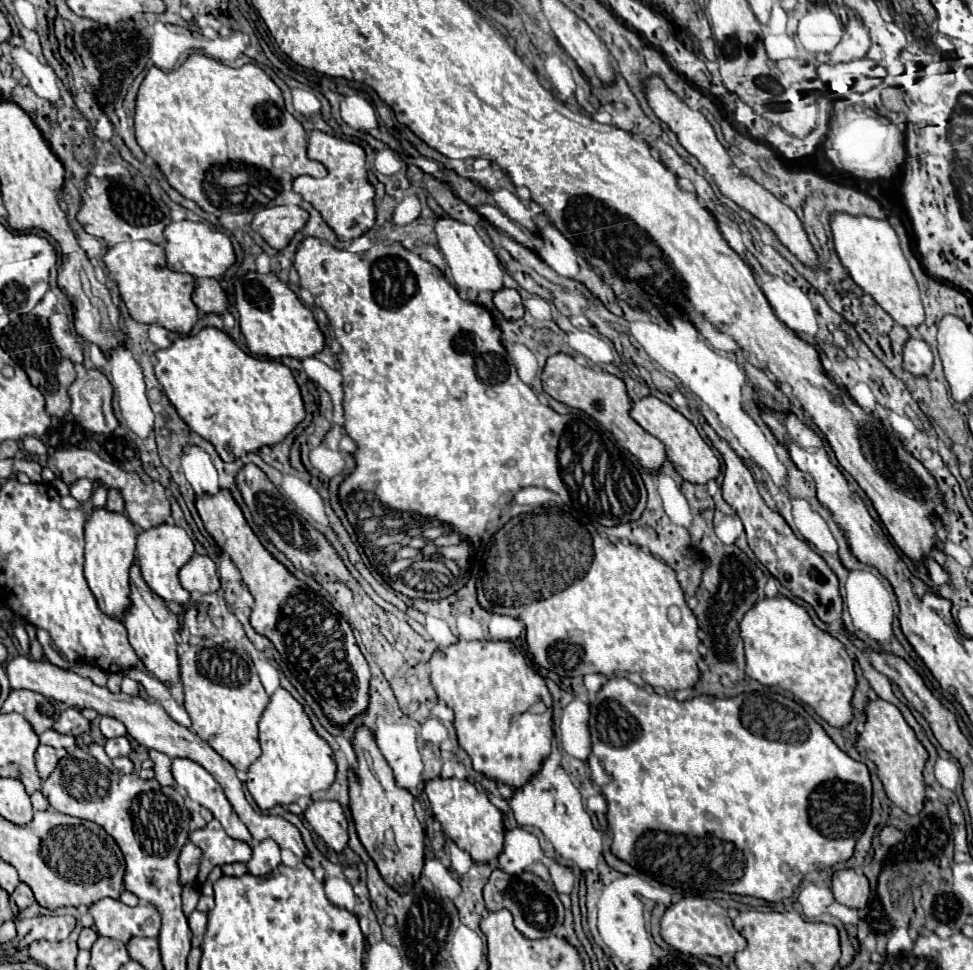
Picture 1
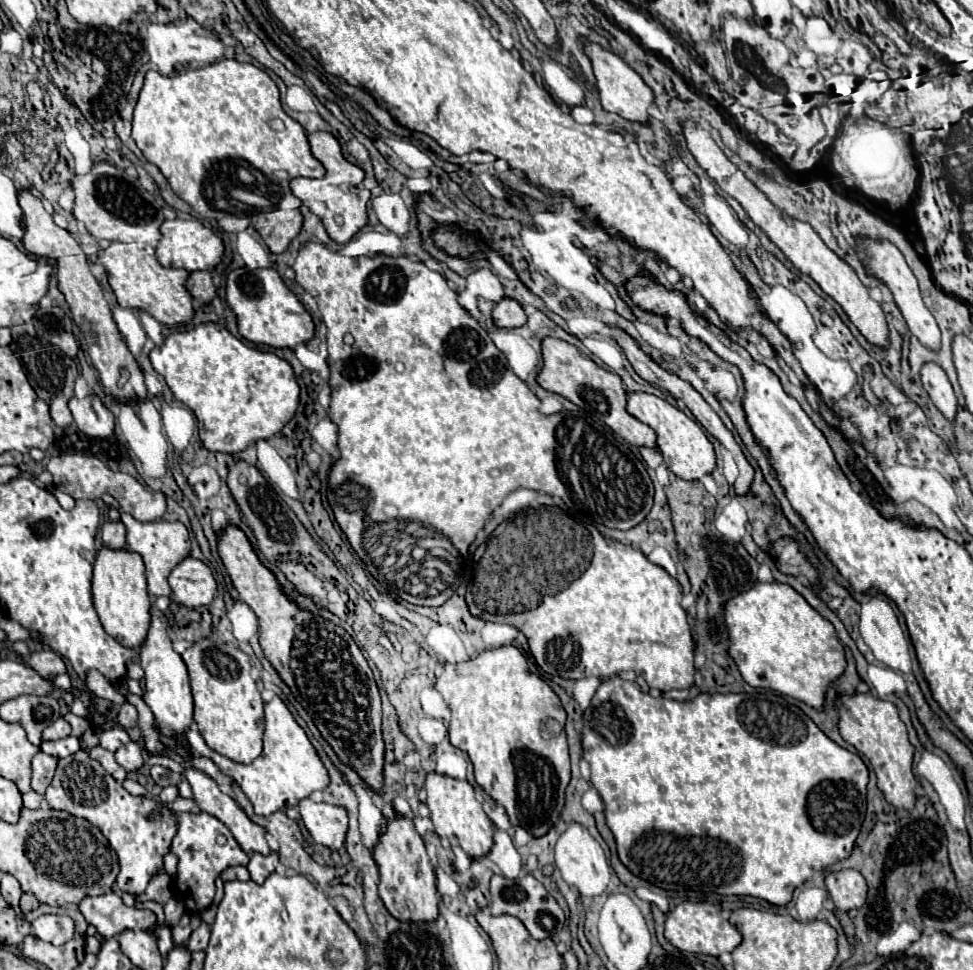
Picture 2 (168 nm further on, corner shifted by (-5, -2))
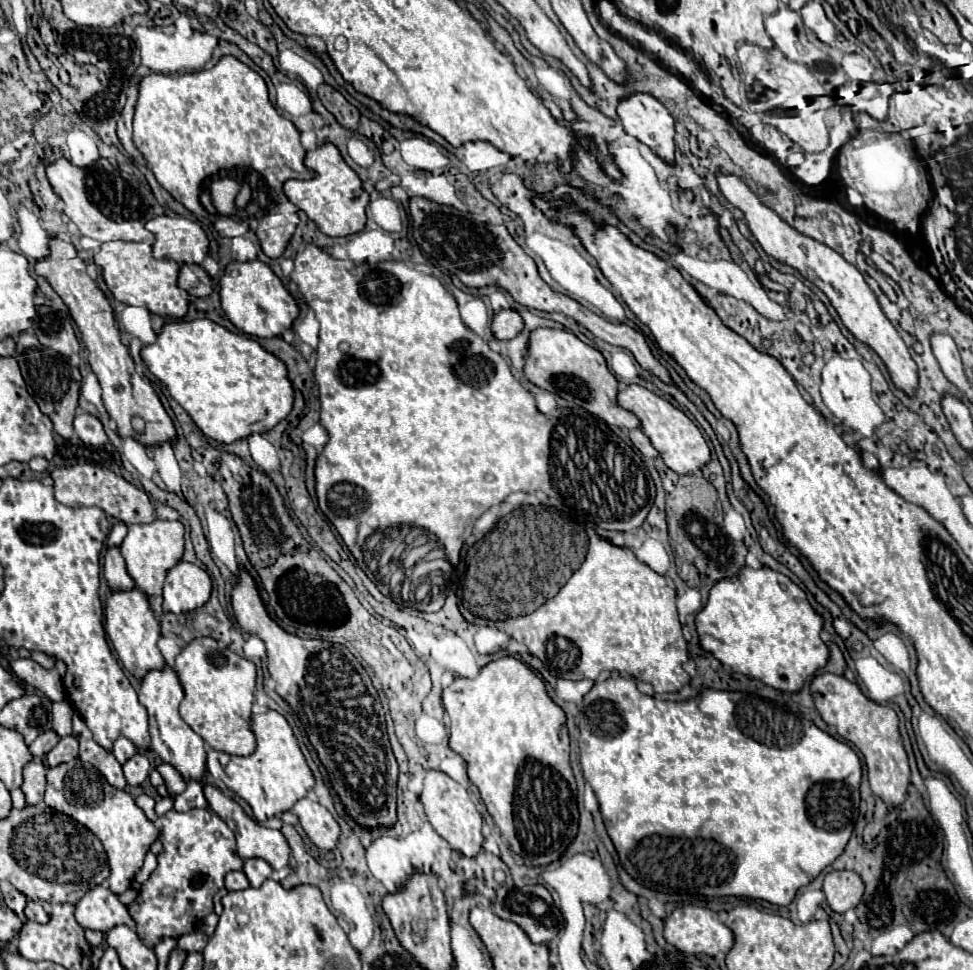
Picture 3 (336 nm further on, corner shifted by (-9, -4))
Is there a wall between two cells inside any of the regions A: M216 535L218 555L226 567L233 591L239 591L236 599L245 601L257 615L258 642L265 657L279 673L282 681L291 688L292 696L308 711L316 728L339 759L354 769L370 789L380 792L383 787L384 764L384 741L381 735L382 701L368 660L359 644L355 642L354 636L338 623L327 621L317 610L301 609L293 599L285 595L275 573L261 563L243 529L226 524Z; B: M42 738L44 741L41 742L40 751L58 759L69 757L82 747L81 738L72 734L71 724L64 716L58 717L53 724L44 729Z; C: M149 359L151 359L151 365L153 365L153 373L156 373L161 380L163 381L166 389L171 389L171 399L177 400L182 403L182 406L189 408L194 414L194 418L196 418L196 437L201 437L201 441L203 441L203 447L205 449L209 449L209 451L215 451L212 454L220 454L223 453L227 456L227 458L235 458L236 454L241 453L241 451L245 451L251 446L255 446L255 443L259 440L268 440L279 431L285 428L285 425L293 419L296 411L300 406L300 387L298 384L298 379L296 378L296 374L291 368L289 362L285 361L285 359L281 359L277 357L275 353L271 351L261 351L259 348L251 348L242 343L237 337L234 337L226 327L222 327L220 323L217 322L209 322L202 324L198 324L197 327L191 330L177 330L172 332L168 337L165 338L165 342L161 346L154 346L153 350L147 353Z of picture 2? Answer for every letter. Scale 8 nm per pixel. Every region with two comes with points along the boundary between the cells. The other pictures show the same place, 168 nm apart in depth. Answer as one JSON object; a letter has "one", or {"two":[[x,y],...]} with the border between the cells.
{"A":"one","B":{"two":[[72,734],[62,738],[44,740]]},"C":"one"}

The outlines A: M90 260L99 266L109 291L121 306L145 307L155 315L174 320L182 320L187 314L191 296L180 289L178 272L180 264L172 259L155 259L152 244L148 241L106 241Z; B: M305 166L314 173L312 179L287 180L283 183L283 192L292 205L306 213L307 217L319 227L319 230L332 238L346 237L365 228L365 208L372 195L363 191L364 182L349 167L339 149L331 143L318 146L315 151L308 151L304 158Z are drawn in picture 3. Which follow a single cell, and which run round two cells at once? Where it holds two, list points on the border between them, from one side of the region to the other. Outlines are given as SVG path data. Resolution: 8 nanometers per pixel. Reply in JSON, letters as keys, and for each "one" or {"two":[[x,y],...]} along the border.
{"A":"one","B":"one"}

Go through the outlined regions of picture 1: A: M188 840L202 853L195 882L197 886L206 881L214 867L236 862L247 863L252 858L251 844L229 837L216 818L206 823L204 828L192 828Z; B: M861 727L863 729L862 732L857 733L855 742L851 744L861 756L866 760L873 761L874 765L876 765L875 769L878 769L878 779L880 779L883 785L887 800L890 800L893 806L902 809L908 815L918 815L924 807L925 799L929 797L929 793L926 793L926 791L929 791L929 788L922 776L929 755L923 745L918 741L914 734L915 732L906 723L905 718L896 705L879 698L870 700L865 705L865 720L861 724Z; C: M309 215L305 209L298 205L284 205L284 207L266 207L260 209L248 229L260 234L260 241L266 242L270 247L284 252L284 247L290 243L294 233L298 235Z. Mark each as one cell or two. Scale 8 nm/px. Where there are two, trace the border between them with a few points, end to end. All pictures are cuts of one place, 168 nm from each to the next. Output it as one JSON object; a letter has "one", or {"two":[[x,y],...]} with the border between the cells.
{"A":"one","B":"one","C":"one"}

